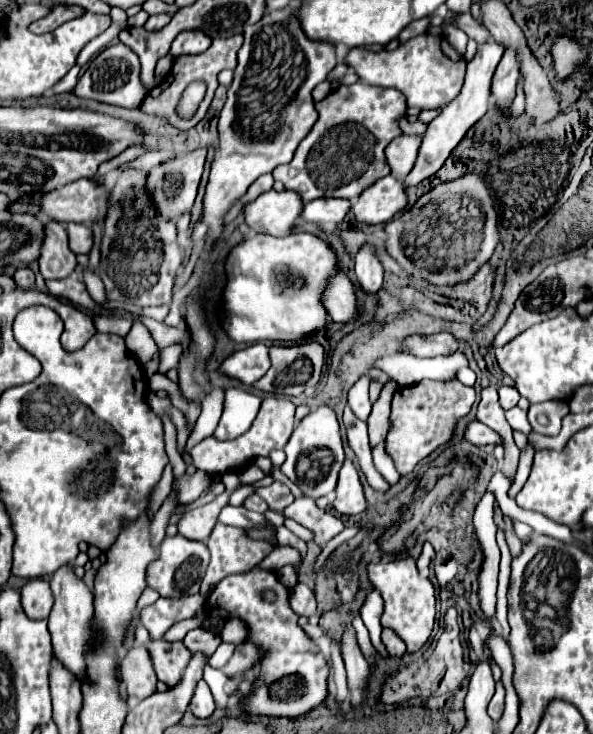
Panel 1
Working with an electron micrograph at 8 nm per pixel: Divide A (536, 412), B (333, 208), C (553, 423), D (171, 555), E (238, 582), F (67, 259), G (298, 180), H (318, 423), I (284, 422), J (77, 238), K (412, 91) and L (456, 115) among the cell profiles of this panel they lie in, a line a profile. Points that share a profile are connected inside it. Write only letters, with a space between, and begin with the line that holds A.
A C
B
D
E
F
G
H
I
J
K
L

